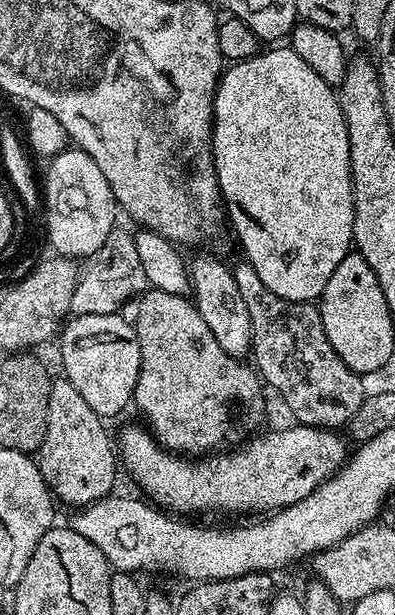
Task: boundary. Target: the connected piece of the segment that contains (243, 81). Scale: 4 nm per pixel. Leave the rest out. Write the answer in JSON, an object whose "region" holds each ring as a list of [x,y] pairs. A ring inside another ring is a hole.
{"region":[[[274,46],[271,52],[266,50],[259,51],[257,56],[231,63],[229,67],[223,71],[222,79],[218,81],[218,89],[214,95],[214,139],[212,141],[212,151],[214,153],[214,169],[218,175],[218,189],[222,191],[222,202],[224,205],[225,215],[228,217],[228,224],[234,227],[234,232],[238,235],[238,240],[242,243],[242,248],[246,251],[244,256],[245,263],[252,266],[252,270],[256,270],[256,274],[260,274],[260,282],[264,282],[264,286],[268,286],[268,290],[272,290],[272,294],[276,294],[282,300],[291,300],[297,304],[305,304],[307,302],[317,301],[322,295],[324,286],[328,286],[328,278],[332,278],[333,271],[336,266],[340,266],[340,262],[344,262],[346,255],[351,252],[354,243],[354,187],[350,181],[350,147],[348,146],[348,126],[344,122],[344,114],[342,107],[338,101],[337,91],[328,83],[324,82],[324,78],[320,78],[320,74],[316,74],[316,70],[312,70],[312,66],[308,66],[308,62],[304,62],[304,58],[300,58],[300,54],[296,54],[288,46]]]}

